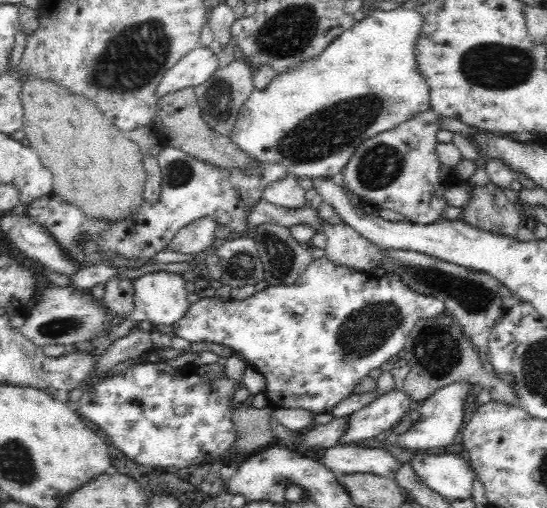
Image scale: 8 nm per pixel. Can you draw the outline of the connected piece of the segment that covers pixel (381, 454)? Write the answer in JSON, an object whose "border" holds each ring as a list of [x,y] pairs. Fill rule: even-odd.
{"border":[[[340,443],[325,449],[318,461],[335,475],[371,473],[392,478],[396,467],[402,464],[385,448],[366,448]]]}

